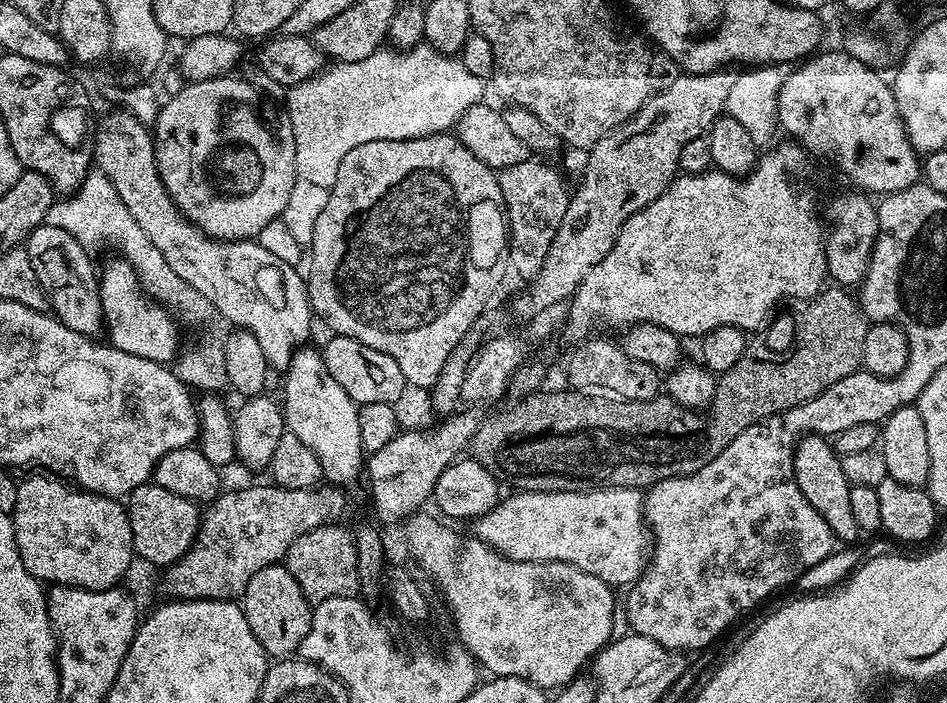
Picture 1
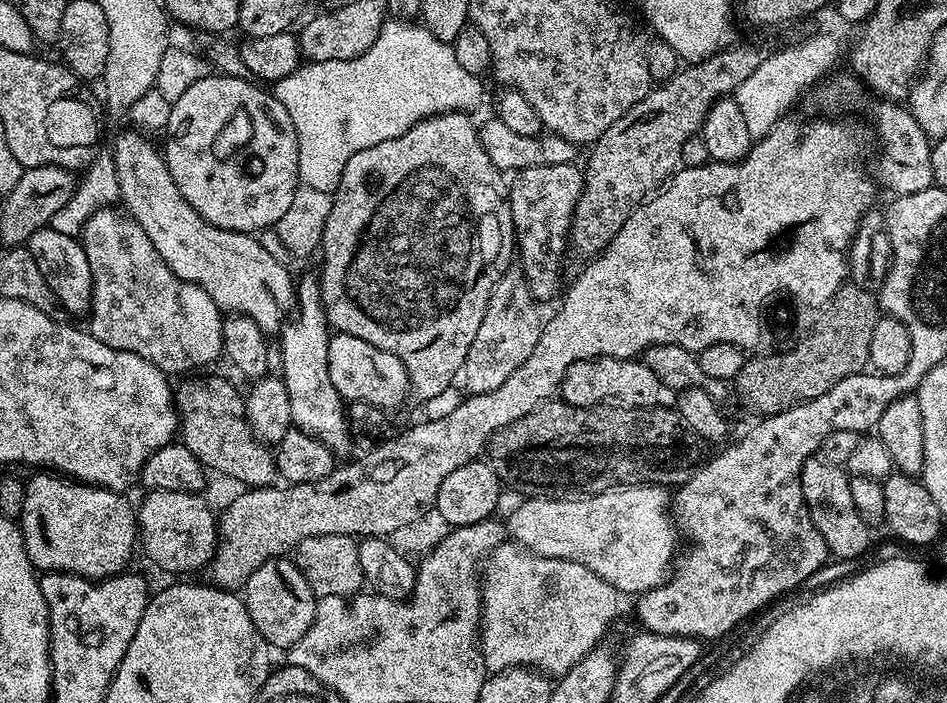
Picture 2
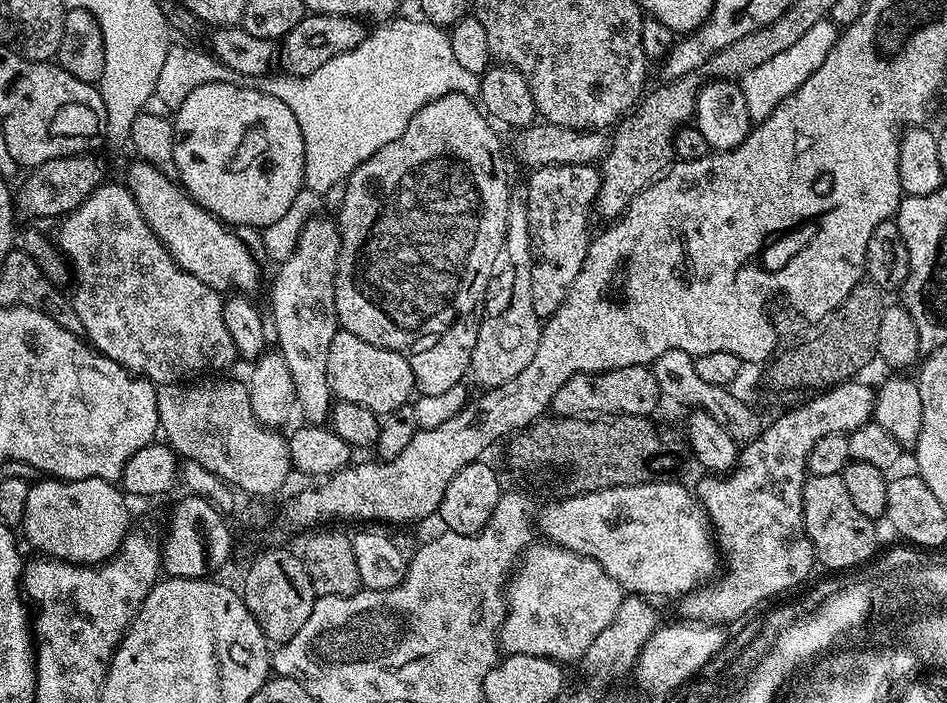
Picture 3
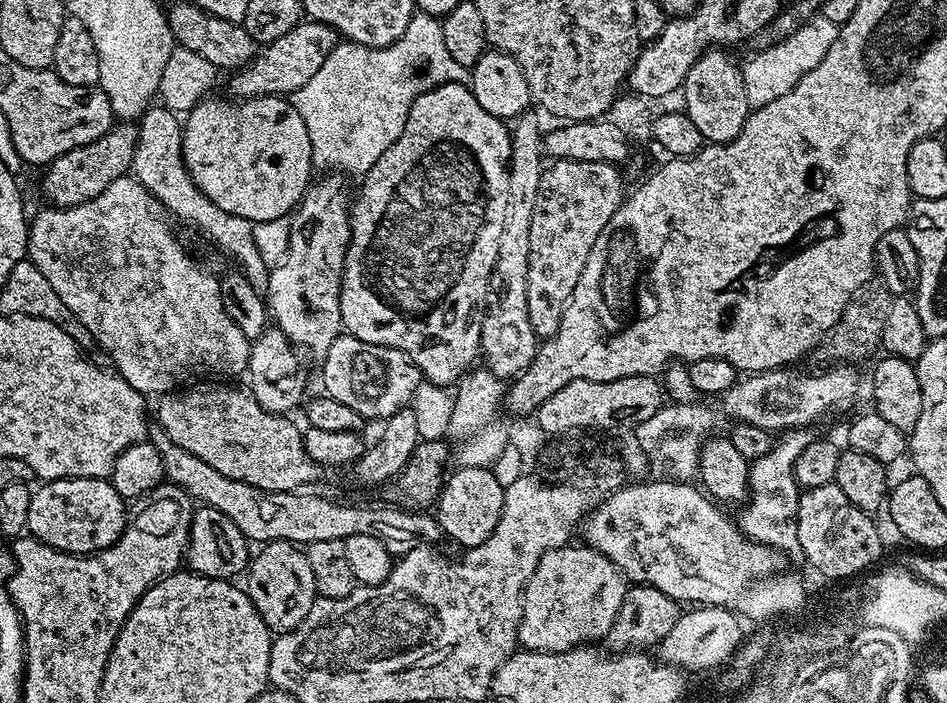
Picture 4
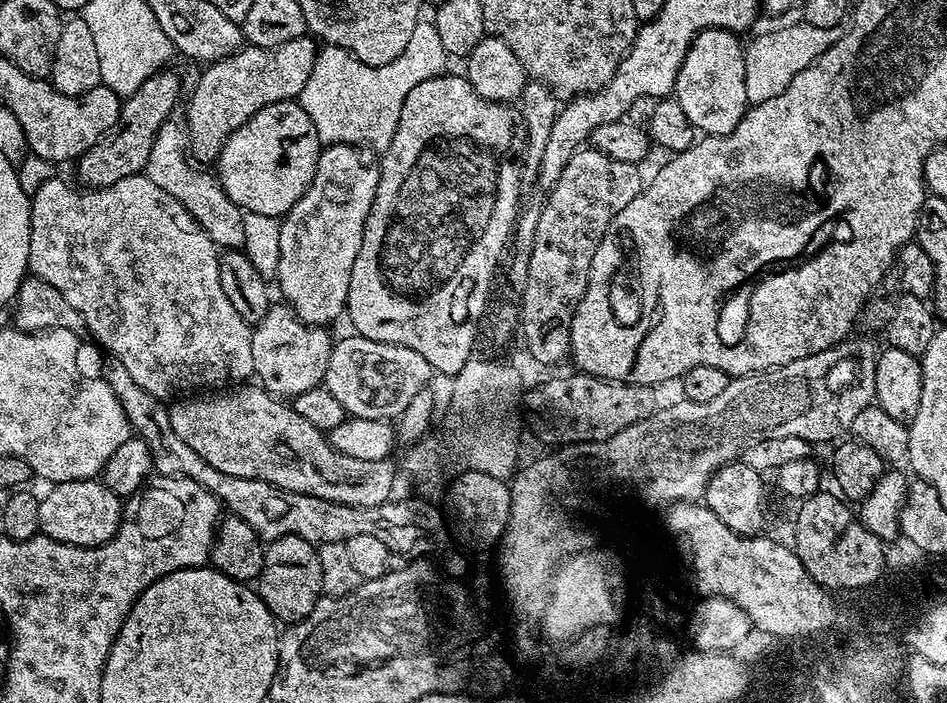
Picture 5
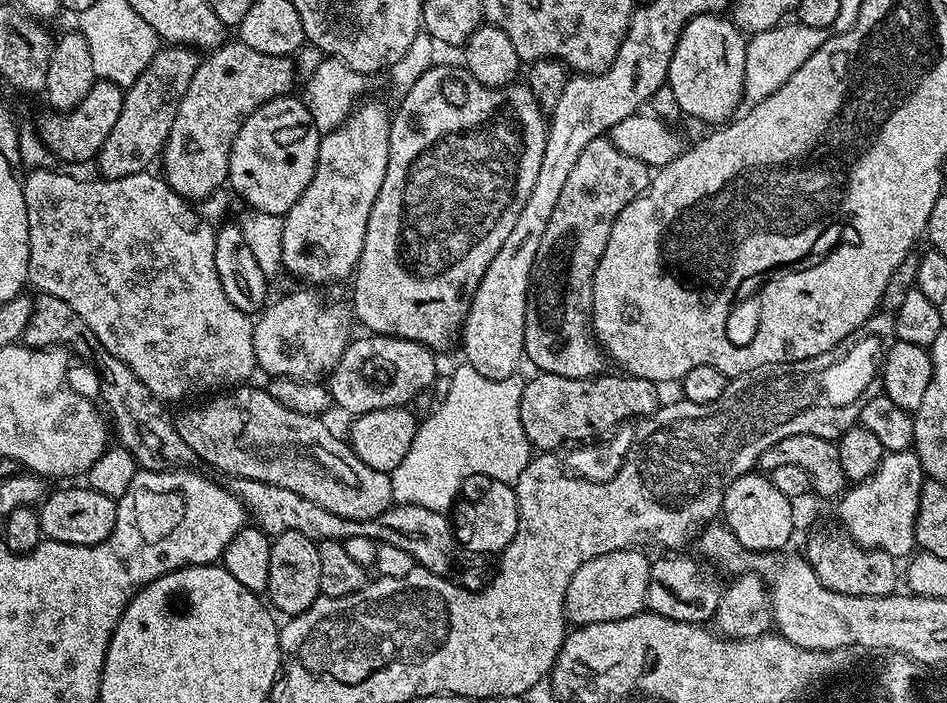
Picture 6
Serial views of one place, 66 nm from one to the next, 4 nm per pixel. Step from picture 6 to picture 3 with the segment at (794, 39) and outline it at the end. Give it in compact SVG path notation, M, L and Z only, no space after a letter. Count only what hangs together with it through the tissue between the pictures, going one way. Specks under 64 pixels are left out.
M831 19L818 22L818 26L811 28L803 38L798 38L794 46L780 51L775 58L769 58L767 62L762 62L762 66L757 66L755 70L750 70L744 75L739 81L739 86L746 98L746 110L752 121L759 122L770 118L778 102L790 98L790 94L794 94L794 90L798 90L798 86L802 86L802 82L806 82L806 78L810 78L810 74L814 74L818 66L822 66L826 54L834 50L837 35L837 25Z

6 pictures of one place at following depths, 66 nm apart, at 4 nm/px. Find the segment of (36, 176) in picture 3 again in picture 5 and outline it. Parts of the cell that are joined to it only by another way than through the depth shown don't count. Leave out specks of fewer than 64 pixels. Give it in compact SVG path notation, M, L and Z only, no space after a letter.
M169 70L155 72L132 96L120 105L116 124L102 133L88 150L75 161L76 176L85 189L114 186L122 178L141 175L147 164L155 135L170 120L180 96L180 80Z

